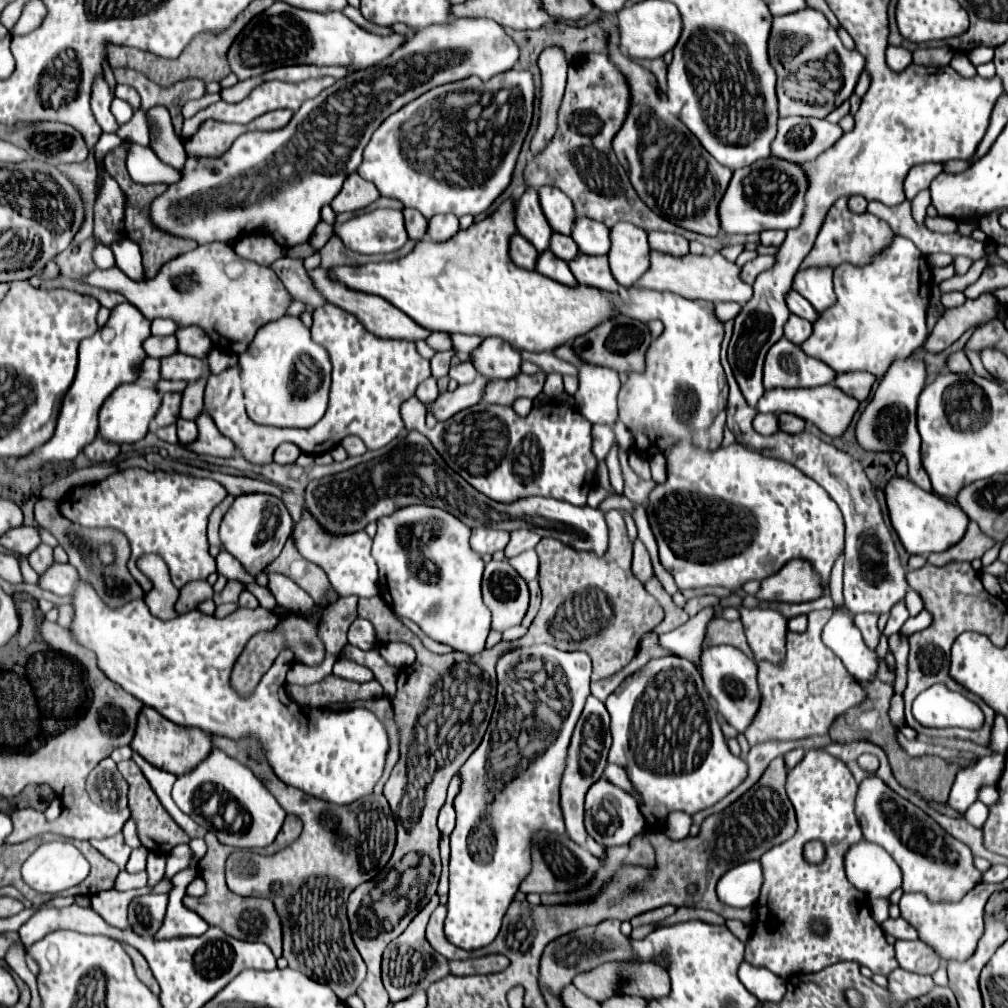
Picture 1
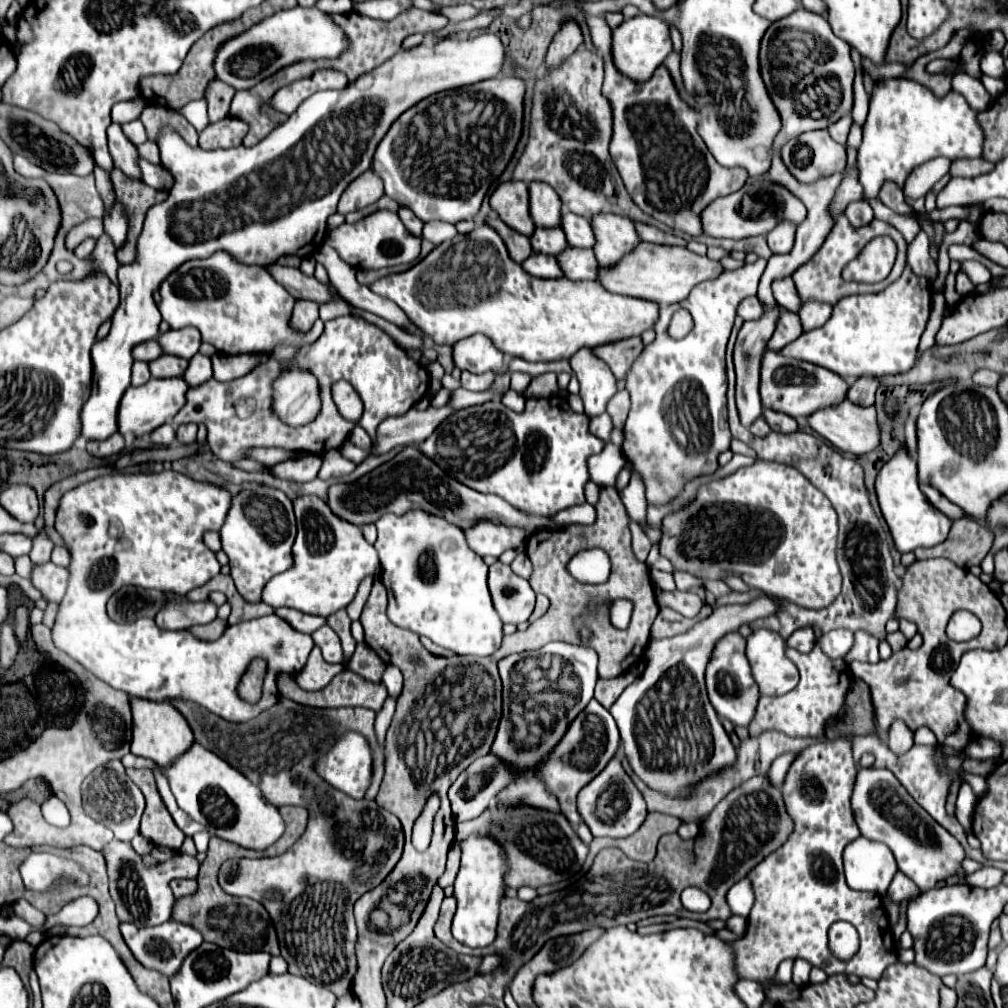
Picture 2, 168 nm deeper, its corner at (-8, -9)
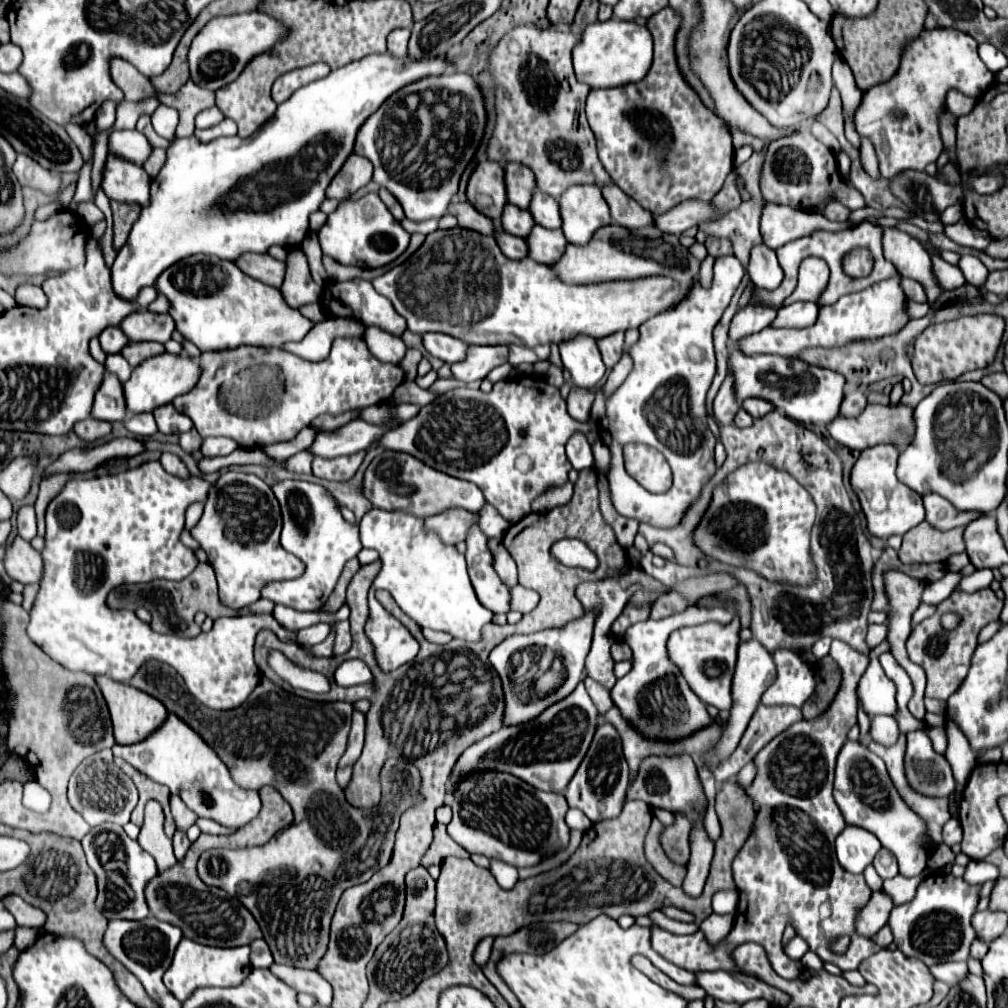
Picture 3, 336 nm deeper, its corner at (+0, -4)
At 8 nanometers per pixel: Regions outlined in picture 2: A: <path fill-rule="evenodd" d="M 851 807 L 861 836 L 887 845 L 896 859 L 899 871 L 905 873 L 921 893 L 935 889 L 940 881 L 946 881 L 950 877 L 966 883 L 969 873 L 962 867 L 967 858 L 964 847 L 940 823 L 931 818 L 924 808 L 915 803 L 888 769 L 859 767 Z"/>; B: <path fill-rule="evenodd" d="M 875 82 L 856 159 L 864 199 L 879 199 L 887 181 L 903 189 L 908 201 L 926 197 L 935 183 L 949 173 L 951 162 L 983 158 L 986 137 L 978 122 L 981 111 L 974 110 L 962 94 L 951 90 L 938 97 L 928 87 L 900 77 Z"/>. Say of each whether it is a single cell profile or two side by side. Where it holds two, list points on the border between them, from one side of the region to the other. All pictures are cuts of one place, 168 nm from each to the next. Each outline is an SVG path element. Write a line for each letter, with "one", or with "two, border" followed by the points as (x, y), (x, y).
A: one
B: two, border (950, 162), (947, 158), (937, 156), (916, 166), (907, 176), (903, 189)

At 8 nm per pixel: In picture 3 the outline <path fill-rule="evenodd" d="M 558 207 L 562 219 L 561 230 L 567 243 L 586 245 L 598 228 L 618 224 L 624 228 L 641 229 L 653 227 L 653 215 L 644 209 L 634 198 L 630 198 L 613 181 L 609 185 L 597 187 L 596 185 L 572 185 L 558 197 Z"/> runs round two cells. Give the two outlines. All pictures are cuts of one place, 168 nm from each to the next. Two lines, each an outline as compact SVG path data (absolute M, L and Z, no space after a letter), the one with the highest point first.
M613 181L601 186L601 193L610 211L613 223L624 228L641 229L653 227L653 215L644 209L634 198L630 198Z
M572 185L557 201L567 243L586 245L598 228L613 223L601 187L596 185Z

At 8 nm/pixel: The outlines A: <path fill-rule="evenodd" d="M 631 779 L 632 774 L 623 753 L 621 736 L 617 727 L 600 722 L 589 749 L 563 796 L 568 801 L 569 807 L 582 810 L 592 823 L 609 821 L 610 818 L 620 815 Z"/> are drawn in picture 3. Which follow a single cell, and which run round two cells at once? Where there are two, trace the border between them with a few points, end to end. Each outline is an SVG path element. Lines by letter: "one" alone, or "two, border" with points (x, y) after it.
A: one

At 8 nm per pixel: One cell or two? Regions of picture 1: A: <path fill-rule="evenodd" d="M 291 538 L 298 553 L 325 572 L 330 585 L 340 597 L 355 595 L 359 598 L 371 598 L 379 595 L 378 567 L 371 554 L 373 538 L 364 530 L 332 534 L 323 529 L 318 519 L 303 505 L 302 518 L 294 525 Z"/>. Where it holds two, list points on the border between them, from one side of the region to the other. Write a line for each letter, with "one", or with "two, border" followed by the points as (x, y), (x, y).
A: one

